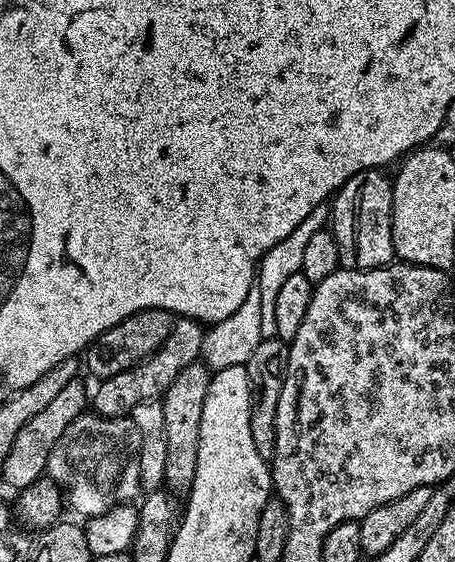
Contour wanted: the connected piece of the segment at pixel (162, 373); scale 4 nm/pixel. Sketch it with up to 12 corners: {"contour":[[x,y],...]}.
{"contour":[[179,318],[147,360],[93,392],[101,416],[159,400],[200,359],[204,325]]}

